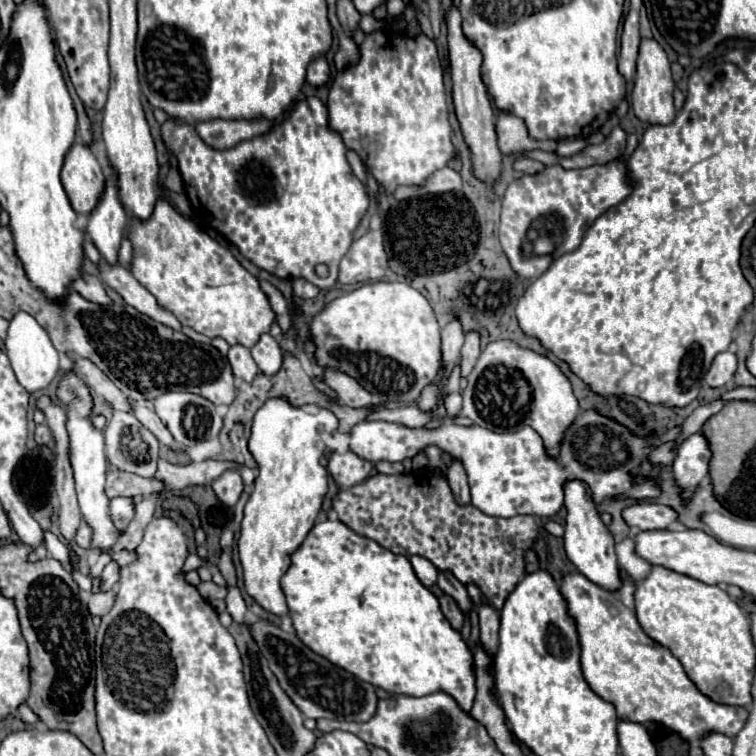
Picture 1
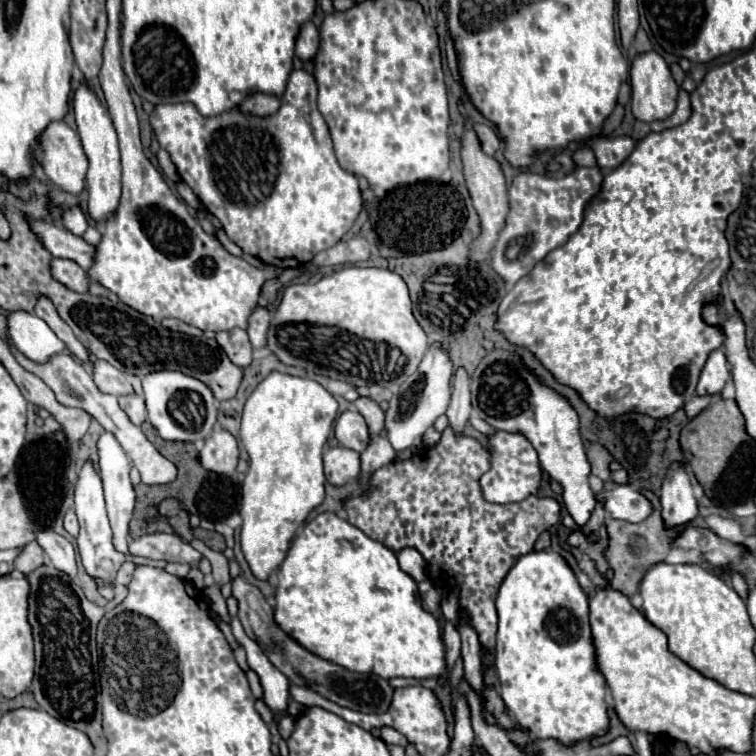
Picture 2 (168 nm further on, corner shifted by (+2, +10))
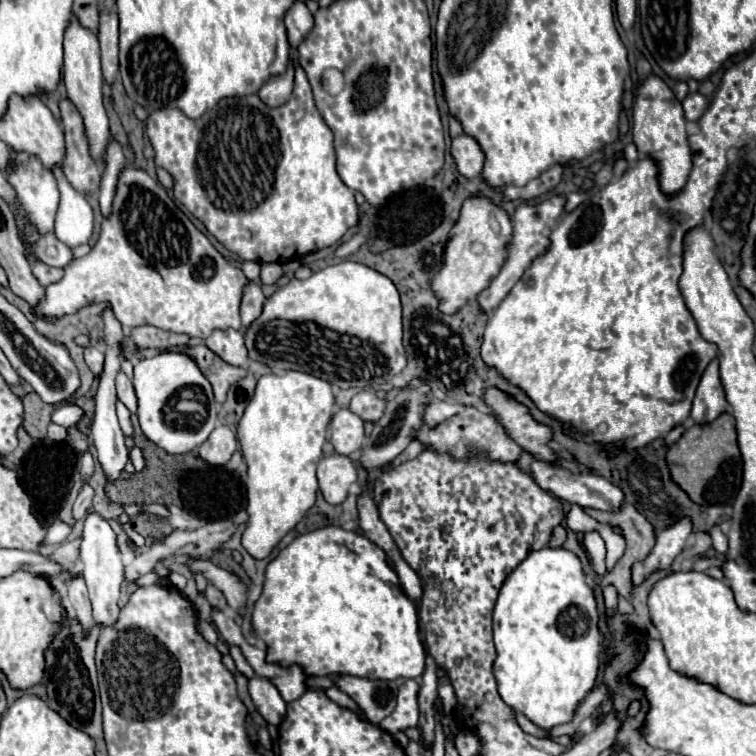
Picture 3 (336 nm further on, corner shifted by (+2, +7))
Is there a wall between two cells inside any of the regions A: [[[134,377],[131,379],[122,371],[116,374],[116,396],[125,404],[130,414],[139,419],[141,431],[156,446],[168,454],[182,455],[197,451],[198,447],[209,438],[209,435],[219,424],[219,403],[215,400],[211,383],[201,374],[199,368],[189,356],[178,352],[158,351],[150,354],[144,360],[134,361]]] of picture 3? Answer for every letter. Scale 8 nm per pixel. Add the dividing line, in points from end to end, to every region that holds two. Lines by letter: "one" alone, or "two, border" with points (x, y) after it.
A: two, border (132, 379), (137, 400), (136, 414)

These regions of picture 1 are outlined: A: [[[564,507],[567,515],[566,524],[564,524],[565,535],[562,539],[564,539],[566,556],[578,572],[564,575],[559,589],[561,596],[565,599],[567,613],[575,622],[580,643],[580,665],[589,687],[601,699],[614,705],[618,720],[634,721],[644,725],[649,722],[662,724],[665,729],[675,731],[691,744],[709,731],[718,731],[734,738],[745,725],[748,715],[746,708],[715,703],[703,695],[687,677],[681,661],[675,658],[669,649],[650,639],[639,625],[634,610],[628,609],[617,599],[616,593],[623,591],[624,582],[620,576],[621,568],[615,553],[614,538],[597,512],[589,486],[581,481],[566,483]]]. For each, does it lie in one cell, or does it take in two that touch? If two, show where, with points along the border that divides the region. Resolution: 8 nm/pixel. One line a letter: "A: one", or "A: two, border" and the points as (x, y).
A: two, border (577, 572), (581, 572), (596, 584), (615, 593)

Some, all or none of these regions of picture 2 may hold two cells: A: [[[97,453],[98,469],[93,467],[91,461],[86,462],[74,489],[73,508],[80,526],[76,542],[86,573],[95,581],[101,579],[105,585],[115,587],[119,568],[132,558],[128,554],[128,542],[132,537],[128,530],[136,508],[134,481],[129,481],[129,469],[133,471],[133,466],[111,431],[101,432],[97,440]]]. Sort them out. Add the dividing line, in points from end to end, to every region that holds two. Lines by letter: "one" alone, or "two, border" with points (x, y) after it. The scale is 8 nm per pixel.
A: two, border (97, 469), (102, 482), (105, 509), (111, 527), (113, 545), (120, 552), (127, 554)

